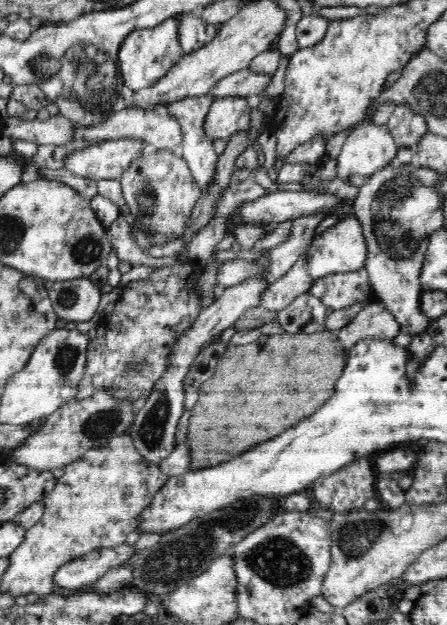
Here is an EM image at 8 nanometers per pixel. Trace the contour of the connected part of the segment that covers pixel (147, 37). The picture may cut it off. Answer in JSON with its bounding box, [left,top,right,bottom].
[116,16,183,92]

